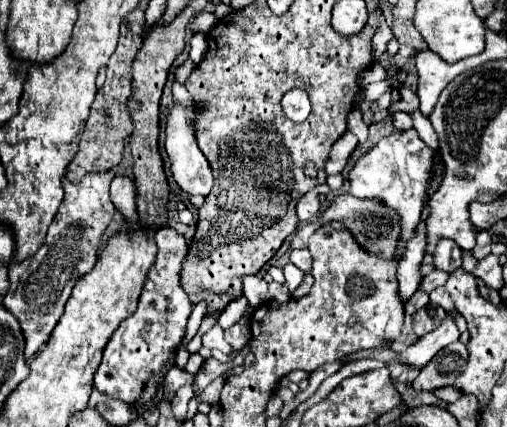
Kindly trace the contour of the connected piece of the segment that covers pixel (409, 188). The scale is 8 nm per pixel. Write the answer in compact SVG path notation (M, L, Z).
M413 128L405 132L391 134L387 138L381 138L371 150L361 154L349 172L349 192L357 198L381 198L385 206L393 208L401 216L401 242L397 246L395 258L399 260L407 238L413 234L415 224L419 224L421 210L425 206L425 194L427 194L427 182L429 182L429 170L433 162L433 150L421 142L417 132Z

